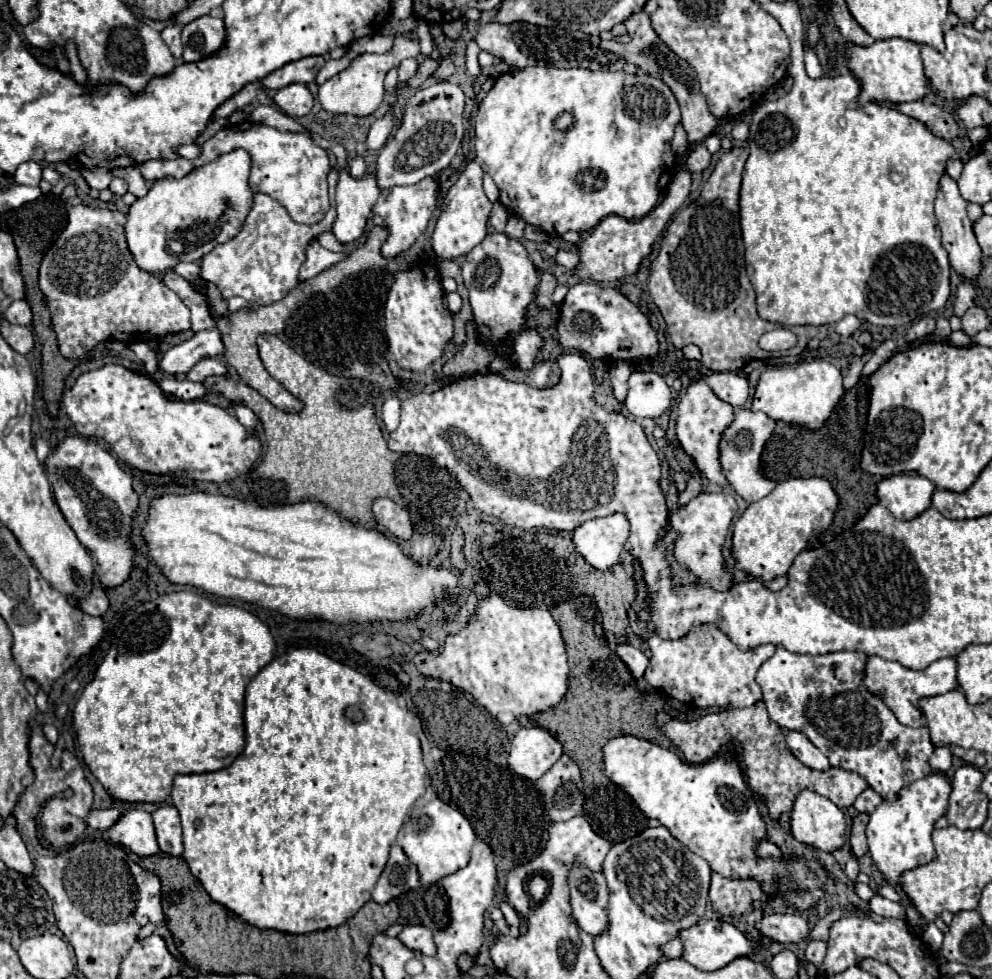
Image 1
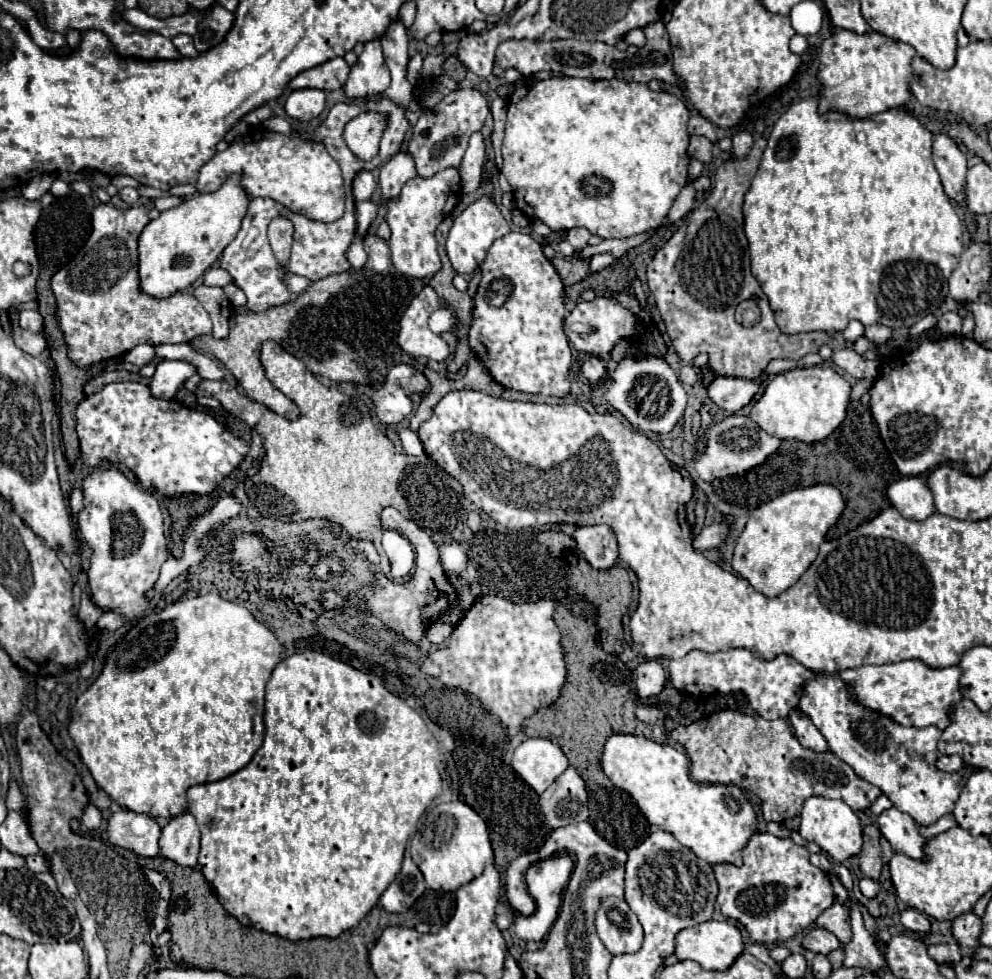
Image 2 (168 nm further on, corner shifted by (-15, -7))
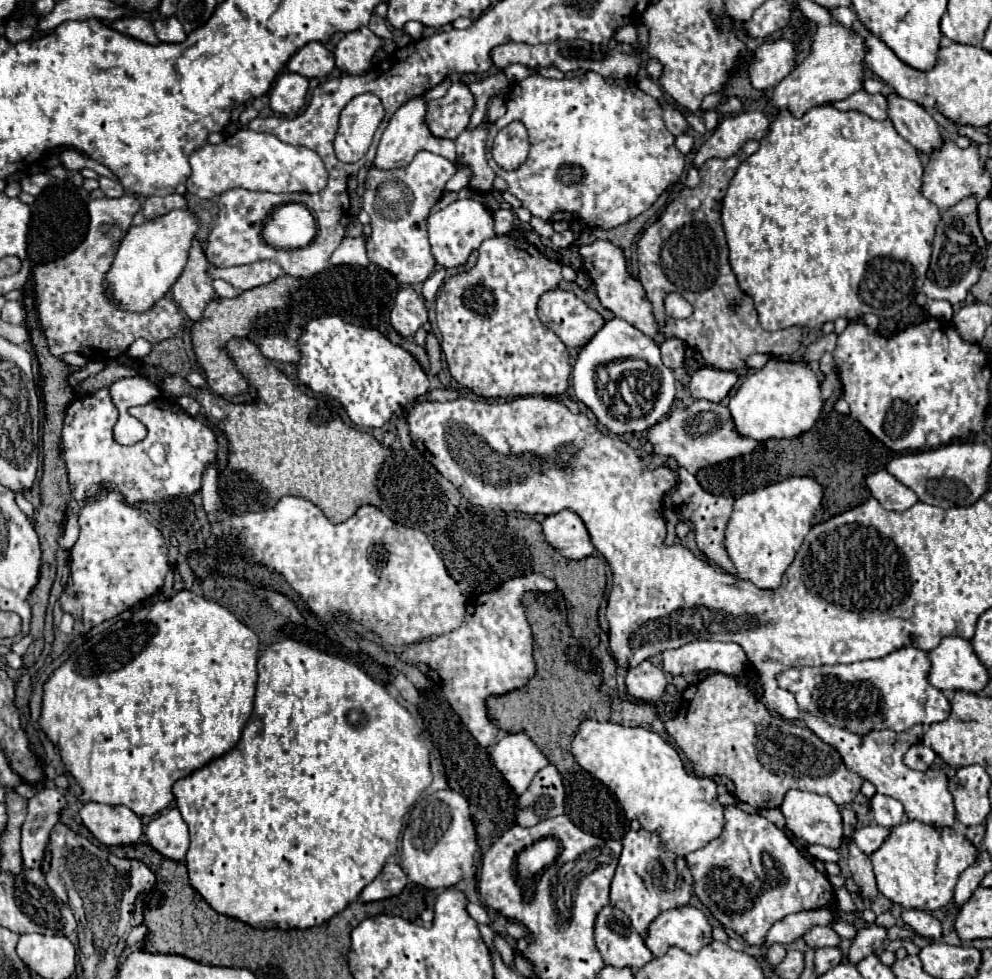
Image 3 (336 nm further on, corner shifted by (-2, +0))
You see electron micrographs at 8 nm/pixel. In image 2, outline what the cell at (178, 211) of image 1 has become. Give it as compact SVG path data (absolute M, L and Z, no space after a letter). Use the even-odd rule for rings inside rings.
M229 177L215 193L197 193L179 207L163 211L139 235L139 289L155 299L165 299L189 289L221 255L241 227L249 197L239 177Z

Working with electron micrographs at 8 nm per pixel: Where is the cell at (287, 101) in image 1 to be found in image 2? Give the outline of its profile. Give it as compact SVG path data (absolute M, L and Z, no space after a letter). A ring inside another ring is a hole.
M299 89L293 91L285 101L289 117L299 121L311 121L325 109L325 93L321 89Z

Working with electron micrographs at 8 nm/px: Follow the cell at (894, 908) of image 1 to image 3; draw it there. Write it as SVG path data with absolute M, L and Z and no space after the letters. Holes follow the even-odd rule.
M914 908L902 910L900 918L902 918L914 932L918 932L920 936L926 936L926 938L932 938L932 940L940 940L940 936L942 936L942 926L940 926L940 922L938 922L934 916L930 916L928 912L924 912L924 910L914 910Z

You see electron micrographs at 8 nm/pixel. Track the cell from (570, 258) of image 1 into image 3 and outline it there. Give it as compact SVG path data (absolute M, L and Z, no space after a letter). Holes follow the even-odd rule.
M596 240L590 246L582 246L580 248L580 256L584 260L584 266L586 266L590 278L596 284L596 292L598 292L598 298L600 298L602 306L608 308L608 310L612 310L616 316L622 316L622 320L630 322L634 328L638 328L640 332L644 332L646 336L654 338L660 344L662 342L662 336L660 336L660 332L658 332L658 328L654 324L650 302L644 300L646 294L644 294L642 284L638 280L634 280L634 278L628 276L626 260L622 256L622 250L616 248L616 246L612 246L610 242Z

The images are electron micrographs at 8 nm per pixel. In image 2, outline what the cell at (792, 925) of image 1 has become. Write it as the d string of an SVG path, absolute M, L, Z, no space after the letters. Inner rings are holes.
M815 927L815 929L811 929L811 931L805 933L803 947L809 949L809 951L813 951L813 953L827 955L827 953L831 953L835 949L841 949L841 943L839 943L839 939L833 933Z

